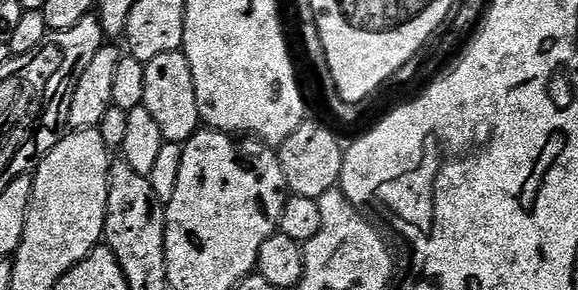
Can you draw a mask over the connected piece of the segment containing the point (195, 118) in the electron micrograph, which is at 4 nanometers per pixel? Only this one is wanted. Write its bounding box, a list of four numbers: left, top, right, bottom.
[141,51,202,145]

